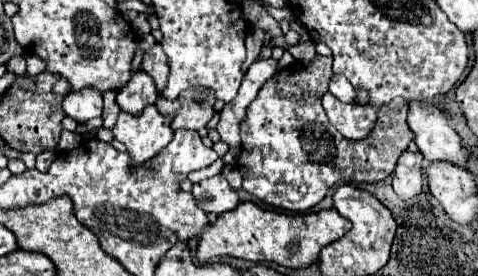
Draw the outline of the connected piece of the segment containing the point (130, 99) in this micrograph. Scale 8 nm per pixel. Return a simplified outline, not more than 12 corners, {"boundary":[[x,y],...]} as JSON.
{"boundary":[[138,70],[118,92],[120,110],[140,114],[156,102],[154,78]]}

